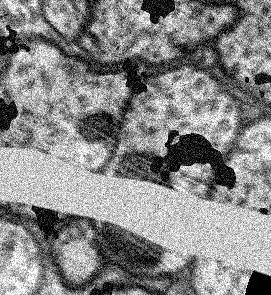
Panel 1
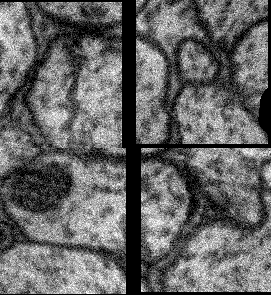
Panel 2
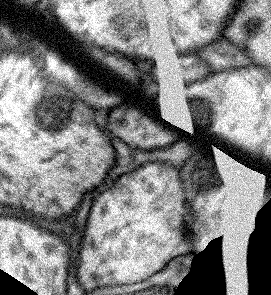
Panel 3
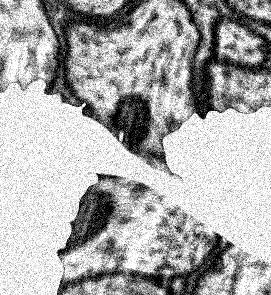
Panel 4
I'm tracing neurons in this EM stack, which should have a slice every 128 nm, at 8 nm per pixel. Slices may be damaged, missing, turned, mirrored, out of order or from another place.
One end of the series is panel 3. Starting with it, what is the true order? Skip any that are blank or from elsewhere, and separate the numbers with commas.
3, 4, 1, 2

